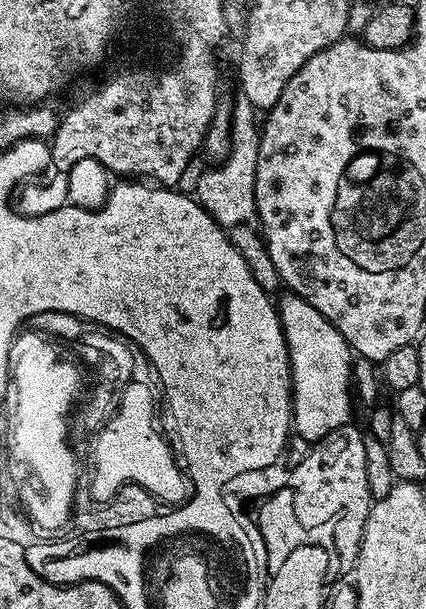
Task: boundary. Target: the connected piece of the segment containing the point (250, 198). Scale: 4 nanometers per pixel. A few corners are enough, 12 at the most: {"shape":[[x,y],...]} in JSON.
{"shape":[[233,96],[228,157],[201,175],[200,206],[226,229],[256,220],[257,109]]}

